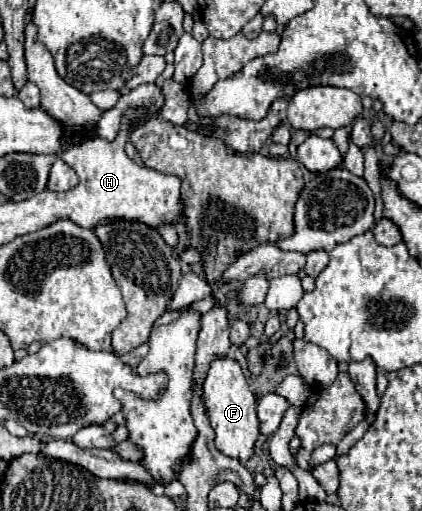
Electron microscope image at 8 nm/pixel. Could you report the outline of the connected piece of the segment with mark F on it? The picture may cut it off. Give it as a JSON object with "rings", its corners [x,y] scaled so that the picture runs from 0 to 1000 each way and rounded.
{"rings":[[[519,701],[500,712],[495,732],[481,751],[481,783],[500,838],[509,841],[509,877],[566,904],[585,904],[600,892],[604,865],[614,857],[614,822],[604,806],[604,775],[590,763],[585,740],[576,736],[566,712],[547,701]]]}

